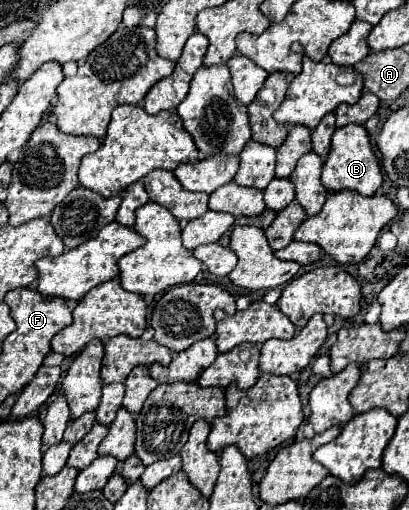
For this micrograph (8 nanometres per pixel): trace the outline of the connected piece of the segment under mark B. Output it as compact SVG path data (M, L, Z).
M345 125L333 133L331 139L331 151L325 157L323 171L321 171L321 183L329 193L337 191L357 191L365 197L375 195L375 191L383 183L383 173L379 167L379 161L373 153L373 147L369 143L369 135L363 125Z

